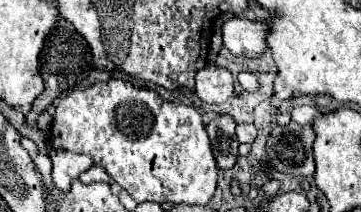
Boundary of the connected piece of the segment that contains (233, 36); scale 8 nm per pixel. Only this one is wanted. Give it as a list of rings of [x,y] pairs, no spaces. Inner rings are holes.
[[[241,17],[227,19],[221,27],[223,45],[239,57],[261,59],[265,51],[269,51],[267,35],[271,31],[271,23],[267,21],[249,21]]]

